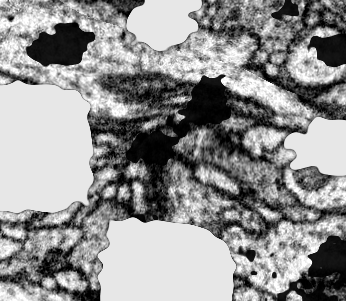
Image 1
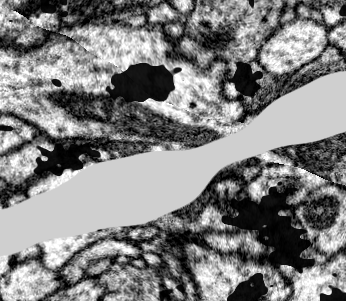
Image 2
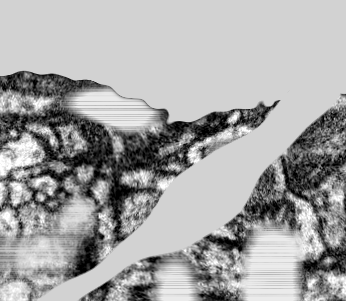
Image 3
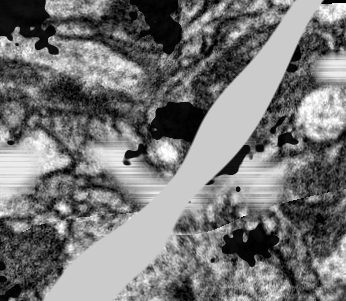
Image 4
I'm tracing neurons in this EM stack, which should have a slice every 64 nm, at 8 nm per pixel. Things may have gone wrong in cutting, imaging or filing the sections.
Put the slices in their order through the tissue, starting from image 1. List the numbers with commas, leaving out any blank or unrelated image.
1, 2, 3, 4

